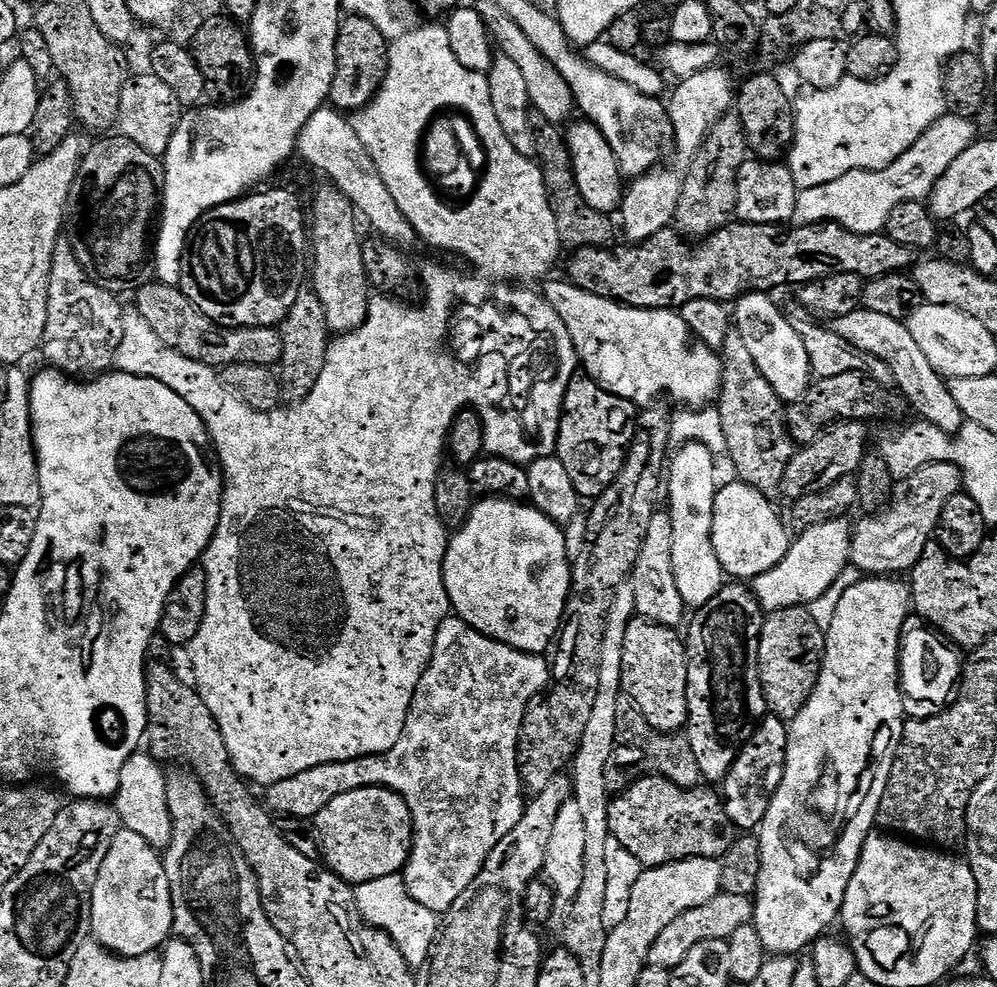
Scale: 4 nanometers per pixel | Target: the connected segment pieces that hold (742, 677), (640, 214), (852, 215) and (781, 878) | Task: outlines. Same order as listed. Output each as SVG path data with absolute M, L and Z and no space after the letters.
M728 582L710 602L695 609L696 616L687 625L688 649L688 722L686 735L694 758L698 758L698 770L705 781L723 782L732 769L744 744L752 737L756 725L769 715L768 703L762 690L758 670L758 646L766 613L756 600L751 587L744 582Z
M713 66L693 76L685 76L672 92L672 101L666 107L669 120L673 124L673 141L676 153L668 165L657 167L627 185L624 200L618 211L620 224L624 227L625 241L640 244L669 227L676 219L676 210L681 207L684 195L684 179L688 177L688 167L698 154L702 142L716 121L729 115L734 104L734 84L720 66Z
M945 114L933 128L926 130L890 166L877 172L851 172L834 178L822 186L805 188L797 195L792 220L801 224L840 224L846 230L874 236L885 231L890 214L907 205L909 200L923 201L932 188L946 174L950 162L962 154L977 139L975 123L961 116Z
M860 578L856 583L849 583L834 610L833 621L826 631L824 665L820 671L816 689L806 702L804 709L788 724L788 753L786 754L784 777L770 802L770 810L766 810L766 818L760 823L758 829L762 866L758 874L758 886L754 893L752 923L756 925L758 938L762 938L765 953L772 956L796 956L803 948L805 950L811 949L813 944L829 931L827 928L835 920L837 923L841 919L846 890L850 886L850 878L858 866L866 838L877 827L876 811L882 802L882 794L886 790L886 782L890 778L890 770L894 766L896 751L904 733L904 721L906 719L904 704L906 705L906 700L900 687L900 641L906 628L904 619L907 618L908 612L910 616L910 592L905 585L903 588L896 580L866 579L870 578Z

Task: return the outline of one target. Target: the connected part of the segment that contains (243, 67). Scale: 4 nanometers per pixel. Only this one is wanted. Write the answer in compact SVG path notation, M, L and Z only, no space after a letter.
M227 15L211 17L204 22L190 45L194 62L202 70L204 91L216 102L235 102L247 93L254 79L250 36L241 25Z

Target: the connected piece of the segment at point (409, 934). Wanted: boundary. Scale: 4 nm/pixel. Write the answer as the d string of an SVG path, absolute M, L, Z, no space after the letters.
M397 874L378 878L374 882L357 884L354 891L356 908L363 916L364 923L375 928L378 932L387 934L395 942L409 968L418 970L423 966L428 960L430 946L435 942L436 933L440 931L442 924L437 913L422 906L422 902L418 902L410 894L403 875Z

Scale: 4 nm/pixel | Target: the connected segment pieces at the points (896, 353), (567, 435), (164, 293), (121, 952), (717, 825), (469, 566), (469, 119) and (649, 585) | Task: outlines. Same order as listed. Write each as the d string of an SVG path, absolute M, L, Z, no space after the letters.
M857 310L845 316L835 317L830 328L837 332L845 342L851 344L857 352L865 352L890 366L896 379L895 387L912 403L919 419L926 424L933 424L938 430L949 434L960 431L965 419L962 410L958 410L958 402L954 402L952 391L945 377L936 373L930 366L926 354L922 354L918 342L914 342L914 334L910 334L907 323L903 320L886 318L882 314Z
M577 374L570 382L560 416L555 455L570 474L579 497L598 498L616 481L636 433L637 415L637 405L631 400L610 394L587 374Z
M153 282L136 289L134 293L135 311L146 320L146 326L158 334L160 341L170 350L202 362L206 366L223 370L231 364L249 364L250 366L276 366L280 363L282 342L276 328L221 328L206 318L186 298L179 287L172 282Z
M121 827L114 842L110 842L110 850L106 854L106 862L102 862L102 870L98 870L98 878L92 887L90 932L95 943L118 956L141 956L163 949L173 935L170 882L166 878L161 853L151 848L146 838L134 834L129 828Z
M651 774L636 778L608 806L611 839L622 842L645 868L657 868L676 860L722 857L736 841L737 828L730 822L724 801L708 786L680 788Z
M484 498L473 507L468 521L448 541L448 553L444 559L444 585L448 591L448 602L451 611L461 620L465 620L471 628L478 630L491 640L497 640L500 644L508 644L519 652L531 652L544 654L553 647L558 633L566 619L568 610L568 591L572 585L572 564L570 552L568 556L568 544L564 541L565 529L554 523L550 517L532 506L531 503L519 504L516 500L504 500L505 498Z
M438 106L432 110L424 122L418 138L414 164L424 182L430 182L432 188L444 188L442 178L452 178L452 172L462 172L462 164L488 164L488 144L480 134L478 122L472 114L448 114L450 106Z
M658 510L654 518L650 518L650 530L646 530L646 542L642 542L642 550L632 567L630 583L634 590L634 606L637 617L667 628L679 629L685 623L686 605L682 602L682 594L678 594L678 582L674 582L673 554L674 526L670 522L670 514L667 510Z

